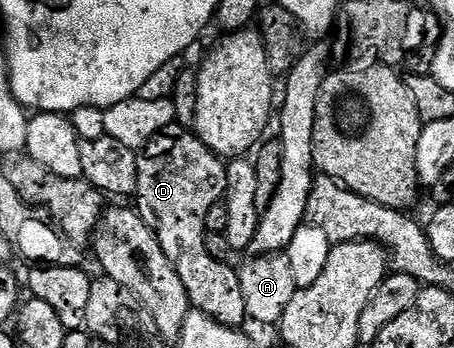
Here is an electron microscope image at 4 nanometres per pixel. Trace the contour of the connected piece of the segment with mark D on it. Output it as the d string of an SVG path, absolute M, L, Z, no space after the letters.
M172 126L157 134L138 153L137 211L153 230L165 258L177 270L185 294L196 312L204 312L219 324L242 329L249 317L245 310L245 294L241 294L238 271L230 263L213 258L205 250L207 215L227 195L227 164L192 129Z

